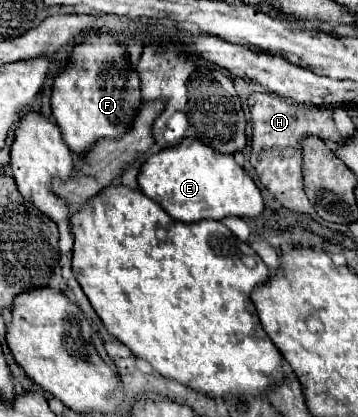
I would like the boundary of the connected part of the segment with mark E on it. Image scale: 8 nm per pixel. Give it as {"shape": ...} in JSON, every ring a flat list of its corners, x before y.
{"shape":[[185,138,179,146,173,146,173,148,167,148,167,150,161,150,161,152,149,156,143,162,143,166,139,168,137,180,139,180,139,190,147,198,157,202,171,218,185,222,185,224,193,224,193,222,201,222,201,220,223,220,229,216,257,218,263,212,263,198,261,198,259,188,243,172,243,168,237,166,233,156,219,154,217,150,211,150,209,146,203,146,201,142,191,142,189,138]]}

